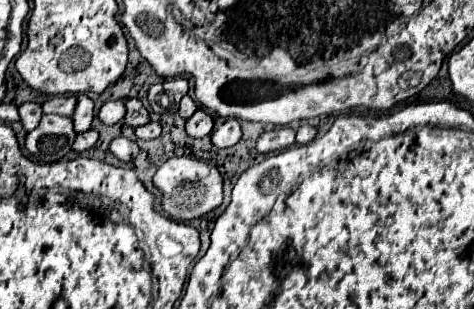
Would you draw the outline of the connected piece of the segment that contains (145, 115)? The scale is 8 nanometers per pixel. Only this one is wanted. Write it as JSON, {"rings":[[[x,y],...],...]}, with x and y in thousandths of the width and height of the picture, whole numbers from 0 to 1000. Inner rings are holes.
{"rings":[[[276,317],[276,324],[264,324],[264,343],[268,343],[268,369],[259,382],[259,395],[276,414],[289,414],[289,408],[302,408],[306,395],[314,395],[314,362],[310,350],[302,343],[297,324],[289,317]]]}

